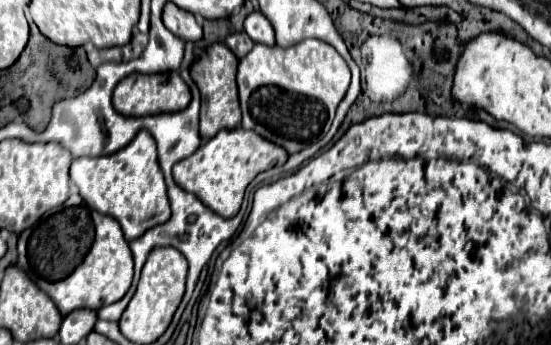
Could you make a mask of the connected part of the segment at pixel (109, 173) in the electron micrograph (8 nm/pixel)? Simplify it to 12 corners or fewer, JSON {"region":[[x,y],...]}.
{"region":[[139,132],[109,156],[77,158],[85,204],[131,242],[169,220],[157,146]]}

